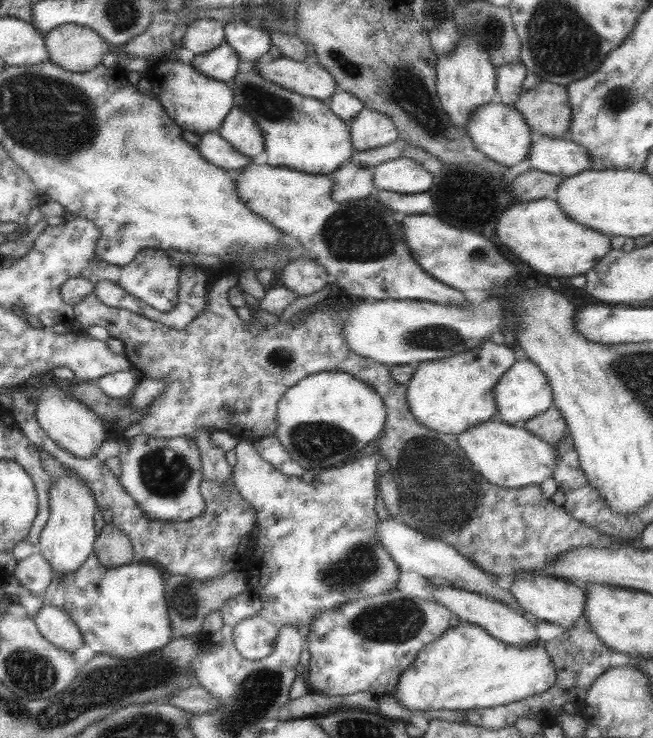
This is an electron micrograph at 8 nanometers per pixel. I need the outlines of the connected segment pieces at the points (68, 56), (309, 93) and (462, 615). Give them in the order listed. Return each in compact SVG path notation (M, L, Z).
M63 25L46 33L45 45L48 59L75 73L92 70L113 50L94 30L79 25Z
M282 56L265 64L256 62L253 69L268 82L306 98L328 101L335 94L335 78L316 60L302 62Z
M429 584L427 589L431 592L431 598L456 614L460 622L478 625L494 638L510 646L528 647L538 640L536 622L533 622L533 619L526 618L524 613L520 614L518 610L514 610L502 602L486 598L484 595L457 589L456 587L438 587Z

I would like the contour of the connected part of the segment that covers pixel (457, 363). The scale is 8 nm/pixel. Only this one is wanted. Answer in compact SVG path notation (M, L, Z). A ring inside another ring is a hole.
M489 340L461 353L421 362L407 384L410 412L422 426L438 434L457 435L480 422L493 420L497 411L494 385L515 362L512 346Z

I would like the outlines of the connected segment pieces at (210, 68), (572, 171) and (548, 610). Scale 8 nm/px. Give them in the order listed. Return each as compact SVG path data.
M226 42L207 53L186 57L189 58L191 65L202 74L225 83L235 77L238 72L238 63L241 62L236 51Z
M535 135L525 168L570 177L592 169L588 151L570 138Z
M538 571L517 573L509 591L530 618L537 618L567 629L571 628L576 619L583 615L587 599L584 590L575 586L573 582L550 578Z

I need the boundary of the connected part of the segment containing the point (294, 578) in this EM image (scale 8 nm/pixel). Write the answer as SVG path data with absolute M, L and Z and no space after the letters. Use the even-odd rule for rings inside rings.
M248 440L237 442L236 465L232 470L232 483L250 507L256 512L258 536L256 550L252 556L252 568L248 570L248 586L256 588L263 602L258 614L239 622L233 630L233 641L238 652L248 660L260 660L268 656L277 643L283 626L295 626L308 632L317 614L352 602L357 598L374 598L388 594L400 581L399 566L376 537L376 527L381 521L376 514L377 482L380 473L378 463L382 455L357 456L341 468L326 470L314 477L310 484L300 477L288 477L272 464L264 461L253 443Z

